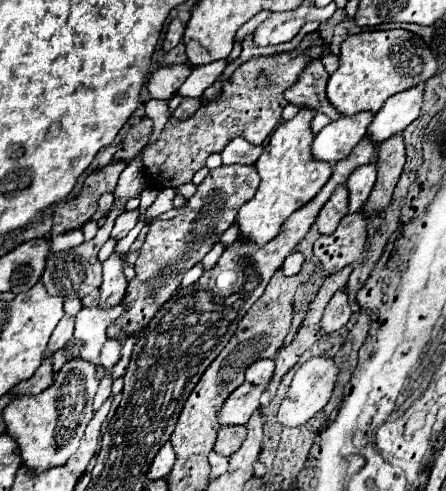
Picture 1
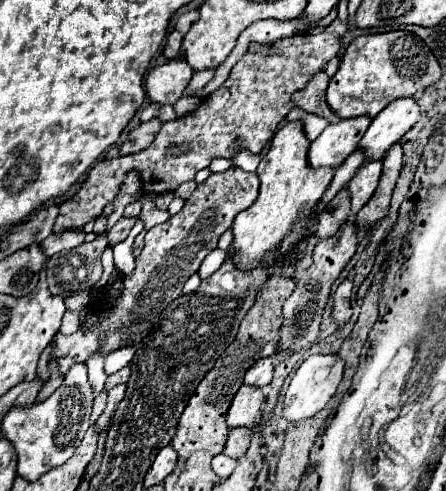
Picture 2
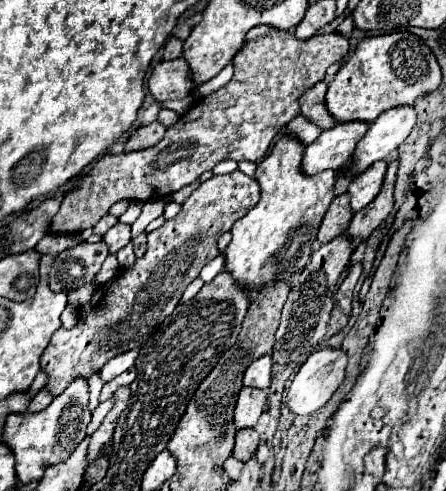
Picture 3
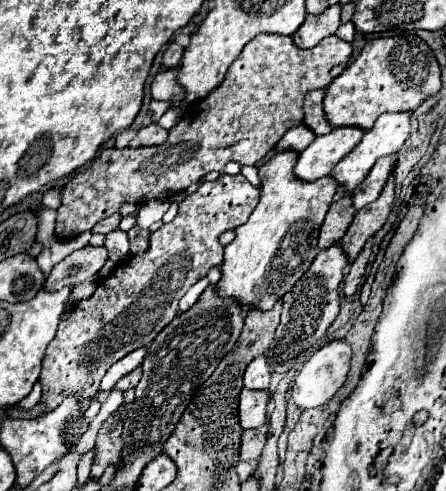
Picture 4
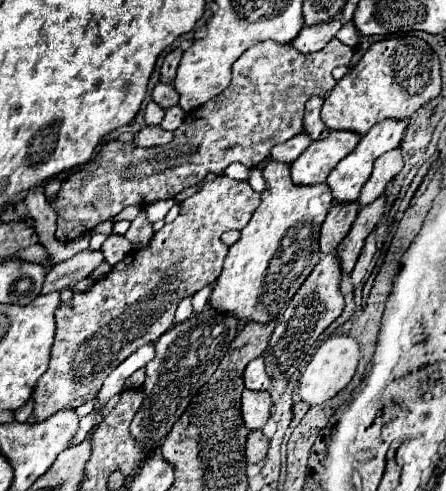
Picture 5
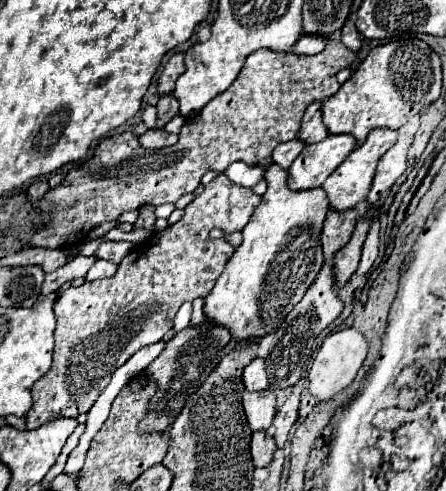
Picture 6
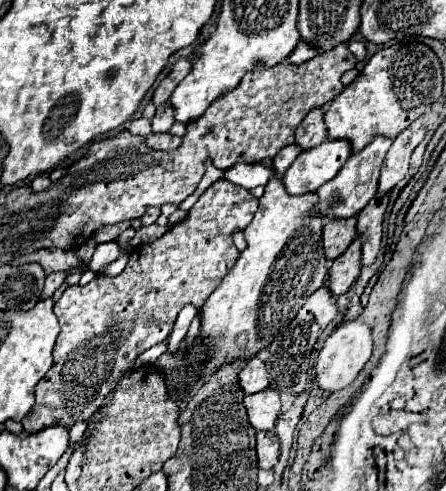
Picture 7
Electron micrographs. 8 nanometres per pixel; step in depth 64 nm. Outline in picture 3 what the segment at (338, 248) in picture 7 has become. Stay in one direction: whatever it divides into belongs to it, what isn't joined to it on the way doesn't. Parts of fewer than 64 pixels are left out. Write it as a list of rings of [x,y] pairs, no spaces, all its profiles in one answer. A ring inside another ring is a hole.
[[[342,194],[342,196],[336,196],[320,224],[320,230],[318,230],[318,242],[320,244],[326,244],[330,240],[334,240],[336,236],[344,234],[350,220],[352,220],[354,212],[350,208],[350,196],[348,194]]]

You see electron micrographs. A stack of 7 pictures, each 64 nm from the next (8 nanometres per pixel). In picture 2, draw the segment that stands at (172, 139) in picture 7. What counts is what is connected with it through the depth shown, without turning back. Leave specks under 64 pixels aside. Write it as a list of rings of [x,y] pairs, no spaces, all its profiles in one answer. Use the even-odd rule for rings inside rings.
[[[152,118],[150,122],[140,124],[140,126],[138,126],[136,130],[132,130],[132,132],[128,134],[128,138],[124,140],[124,144],[122,144],[122,148],[120,148],[120,154],[124,156],[124,154],[132,154],[132,152],[140,152],[140,150],[148,148],[148,146],[154,142],[156,134],[160,132],[160,126],[162,126],[162,122],[160,122],[158,118]]]

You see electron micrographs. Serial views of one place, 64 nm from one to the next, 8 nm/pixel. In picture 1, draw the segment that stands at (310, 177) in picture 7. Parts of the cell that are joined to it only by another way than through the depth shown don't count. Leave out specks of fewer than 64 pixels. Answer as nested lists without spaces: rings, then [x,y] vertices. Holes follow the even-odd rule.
[[[360,112],[356,116],[342,116],[336,122],[330,122],[312,142],[312,156],[320,162],[336,164],[344,160],[352,148],[364,138],[374,114]]]

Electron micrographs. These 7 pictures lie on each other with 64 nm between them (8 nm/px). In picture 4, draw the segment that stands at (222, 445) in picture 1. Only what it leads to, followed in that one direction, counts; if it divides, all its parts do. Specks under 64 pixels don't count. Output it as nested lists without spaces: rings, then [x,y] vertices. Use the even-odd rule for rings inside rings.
[[[244,430],[244,440],[240,446],[240,458],[256,462],[262,454],[262,448],[266,444],[266,432],[264,430]]]

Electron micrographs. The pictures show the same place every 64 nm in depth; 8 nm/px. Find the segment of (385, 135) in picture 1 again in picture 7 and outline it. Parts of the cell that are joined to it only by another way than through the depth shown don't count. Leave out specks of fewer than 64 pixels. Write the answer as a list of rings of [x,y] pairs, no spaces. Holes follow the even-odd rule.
[[[378,136],[364,150],[352,154],[348,158],[348,162],[340,168],[338,176],[332,178],[332,182],[326,182],[316,192],[318,194],[318,204],[310,212],[310,216],[324,216],[324,218],[350,218],[350,216],[356,216],[370,202],[370,198],[378,190],[380,168],[382,168],[382,162],[384,162],[384,156],[386,156],[390,144],[392,144],[392,138]]]

